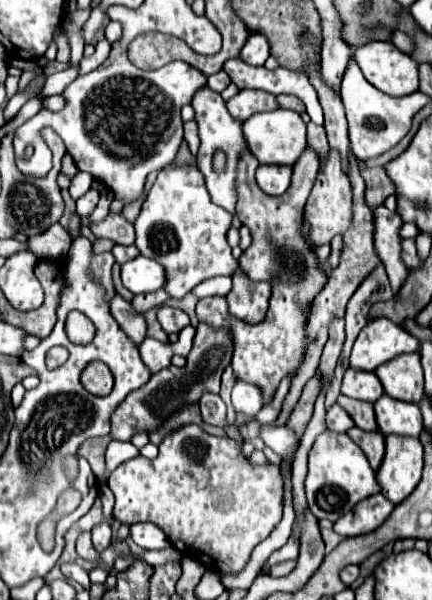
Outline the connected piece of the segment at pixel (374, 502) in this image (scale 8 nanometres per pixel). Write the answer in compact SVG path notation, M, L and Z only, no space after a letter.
M382 493L372 495L364 501L360 501L354 507L354 513L350 511L350 513L342 515L334 523L334 531L342 537L356 537L356 535L370 533L388 519L392 509L394 509L394 505Z

